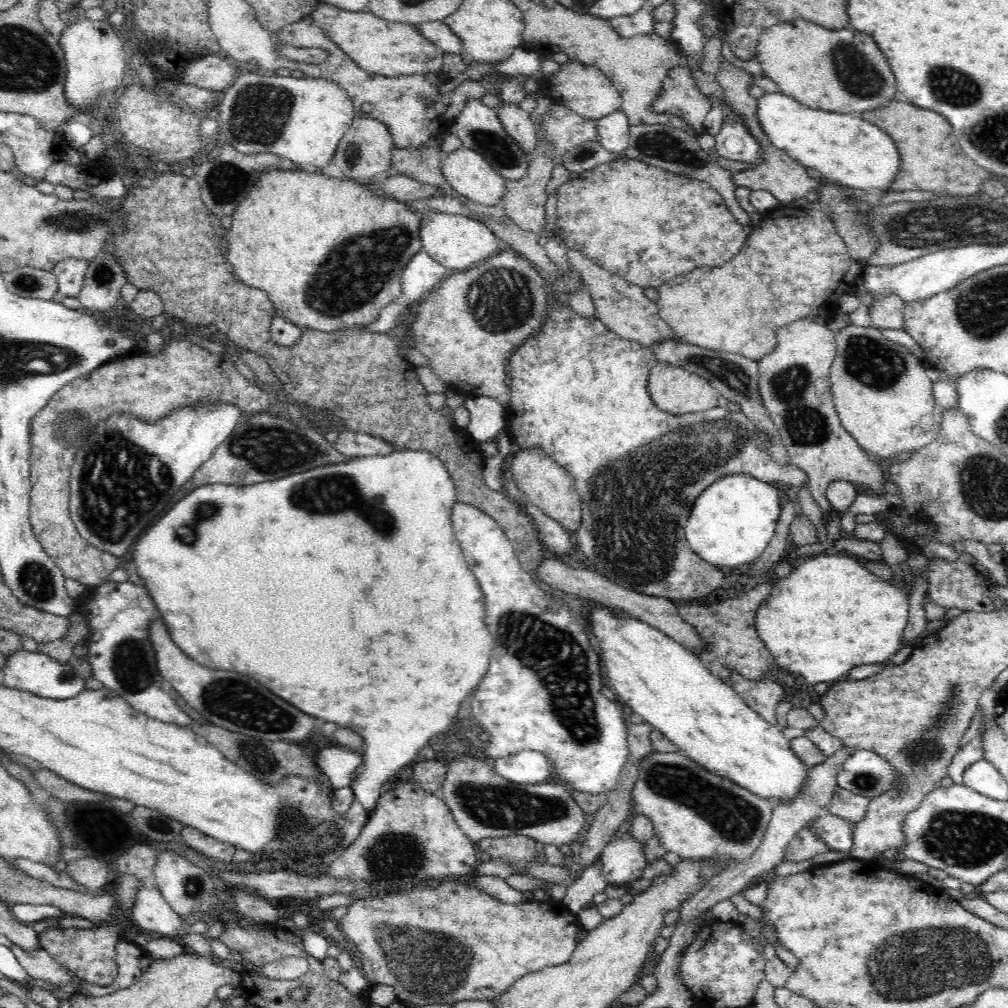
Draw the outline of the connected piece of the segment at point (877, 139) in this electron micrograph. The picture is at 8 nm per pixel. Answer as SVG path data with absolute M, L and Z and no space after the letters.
M767 92L757 98L758 119L762 130L768 140L780 150L789 154L794 160L806 168L815 168L820 171L822 178L847 187L848 189L860 188L867 192L888 192L894 177L900 168L900 151L889 134L881 128L870 124L867 120L855 114L841 114L822 111L798 104L791 96L784 96L780 92Z

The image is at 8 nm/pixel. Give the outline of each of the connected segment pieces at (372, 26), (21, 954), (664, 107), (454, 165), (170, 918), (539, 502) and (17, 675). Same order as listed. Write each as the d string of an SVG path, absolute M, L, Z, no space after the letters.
M318 3L312 11L313 21L333 40L362 70L380 76L404 74L430 74L442 68L443 51L437 44L422 36L408 23L390 22L368 10L348 12L332 4Z
M12 944L11 951L19 960L19 963L25 968L28 980L47 980L59 986L66 994L72 997L86 997L84 987L78 983L79 978L71 970L65 969L59 962L50 956L44 948L34 948L32 952L26 952Z
M683 64L668 71L662 94L652 104L653 112L684 119L695 132L705 132L704 119L712 108L711 101L698 90L691 71Z
M460 147L441 162L441 169L460 196L482 206L502 203L507 180L478 152Z
M143 881L138 887L129 917L140 930L153 930L175 941L186 934L181 916L151 881Z
M538 447L513 450L512 456L514 460L509 468L513 474L512 482L522 492L528 506L542 509L544 514L560 522L568 534L574 536L581 525L583 508L571 474Z
M20 650L14 652L7 663L2 668L5 680L4 684L8 688L17 688L18 690L28 691L42 698L50 698L52 700L66 700L76 696L84 690L84 681L93 677L91 666L87 659L77 659L72 656L70 662L60 664L57 660L38 652Z

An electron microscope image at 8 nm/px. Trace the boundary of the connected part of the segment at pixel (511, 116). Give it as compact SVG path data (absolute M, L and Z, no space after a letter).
M500 104L497 112L508 136L515 140L526 154L534 154L536 125L530 113L520 109L518 104Z

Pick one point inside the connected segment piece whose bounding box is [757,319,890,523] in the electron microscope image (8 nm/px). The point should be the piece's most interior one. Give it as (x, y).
(794, 384)

